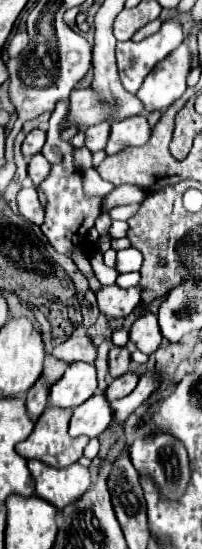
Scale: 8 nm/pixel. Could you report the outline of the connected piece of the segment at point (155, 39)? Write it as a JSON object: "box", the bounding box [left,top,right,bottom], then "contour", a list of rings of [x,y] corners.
{"box":[117,16,183,94],"contour":[[[175,16],[169,18],[157,34],[141,42],[117,42],[117,66],[125,90],[135,94],[143,84],[145,76],[153,70],[153,66],[161,62],[167,54],[171,54],[181,42],[183,30]]]}

